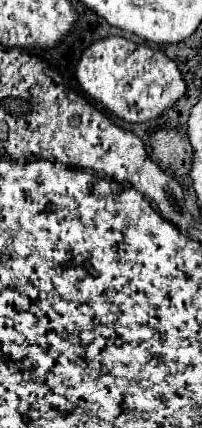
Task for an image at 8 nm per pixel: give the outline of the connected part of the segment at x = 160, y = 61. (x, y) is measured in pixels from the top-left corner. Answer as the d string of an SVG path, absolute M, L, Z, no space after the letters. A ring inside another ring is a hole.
M110 36L110 38L98 40L92 46L88 46L82 52L80 62L76 64L76 78L82 90L90 98L94 98L96 102L102 102L114 116L126 122L148 122L160 116L186 92L186 82L182 80L182 74L174 60L170 60L162 50L156 50L156 56L154 56L154 50L148 44L136 44L122 36Z

